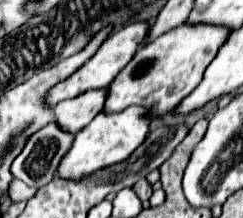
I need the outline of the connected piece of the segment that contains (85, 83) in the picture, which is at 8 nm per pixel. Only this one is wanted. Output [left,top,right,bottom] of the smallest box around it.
[48,22,150,104]

